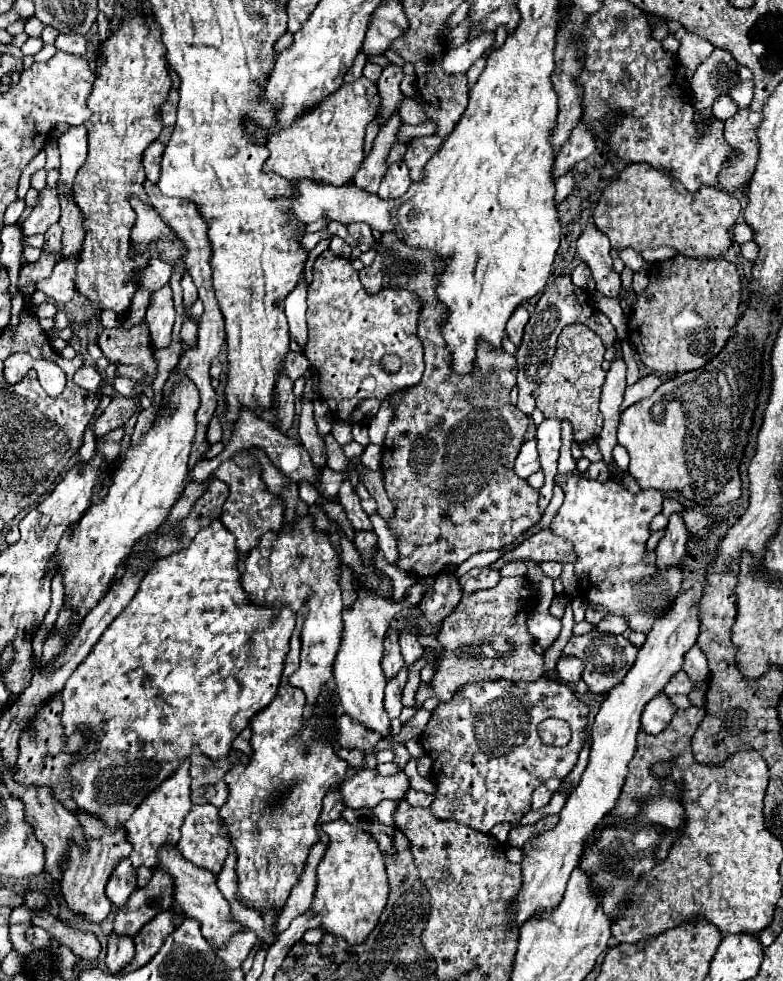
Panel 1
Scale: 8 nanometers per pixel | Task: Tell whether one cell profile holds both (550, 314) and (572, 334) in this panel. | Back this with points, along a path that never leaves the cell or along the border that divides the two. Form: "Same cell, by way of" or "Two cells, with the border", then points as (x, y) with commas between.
Two cells, with the border (543, 380), (551, 370), (557, 339), (567, 325), (575, 323), (586, 325), (593, 333), (596, 333), (596, 336), (601, 338), (606, 348)

